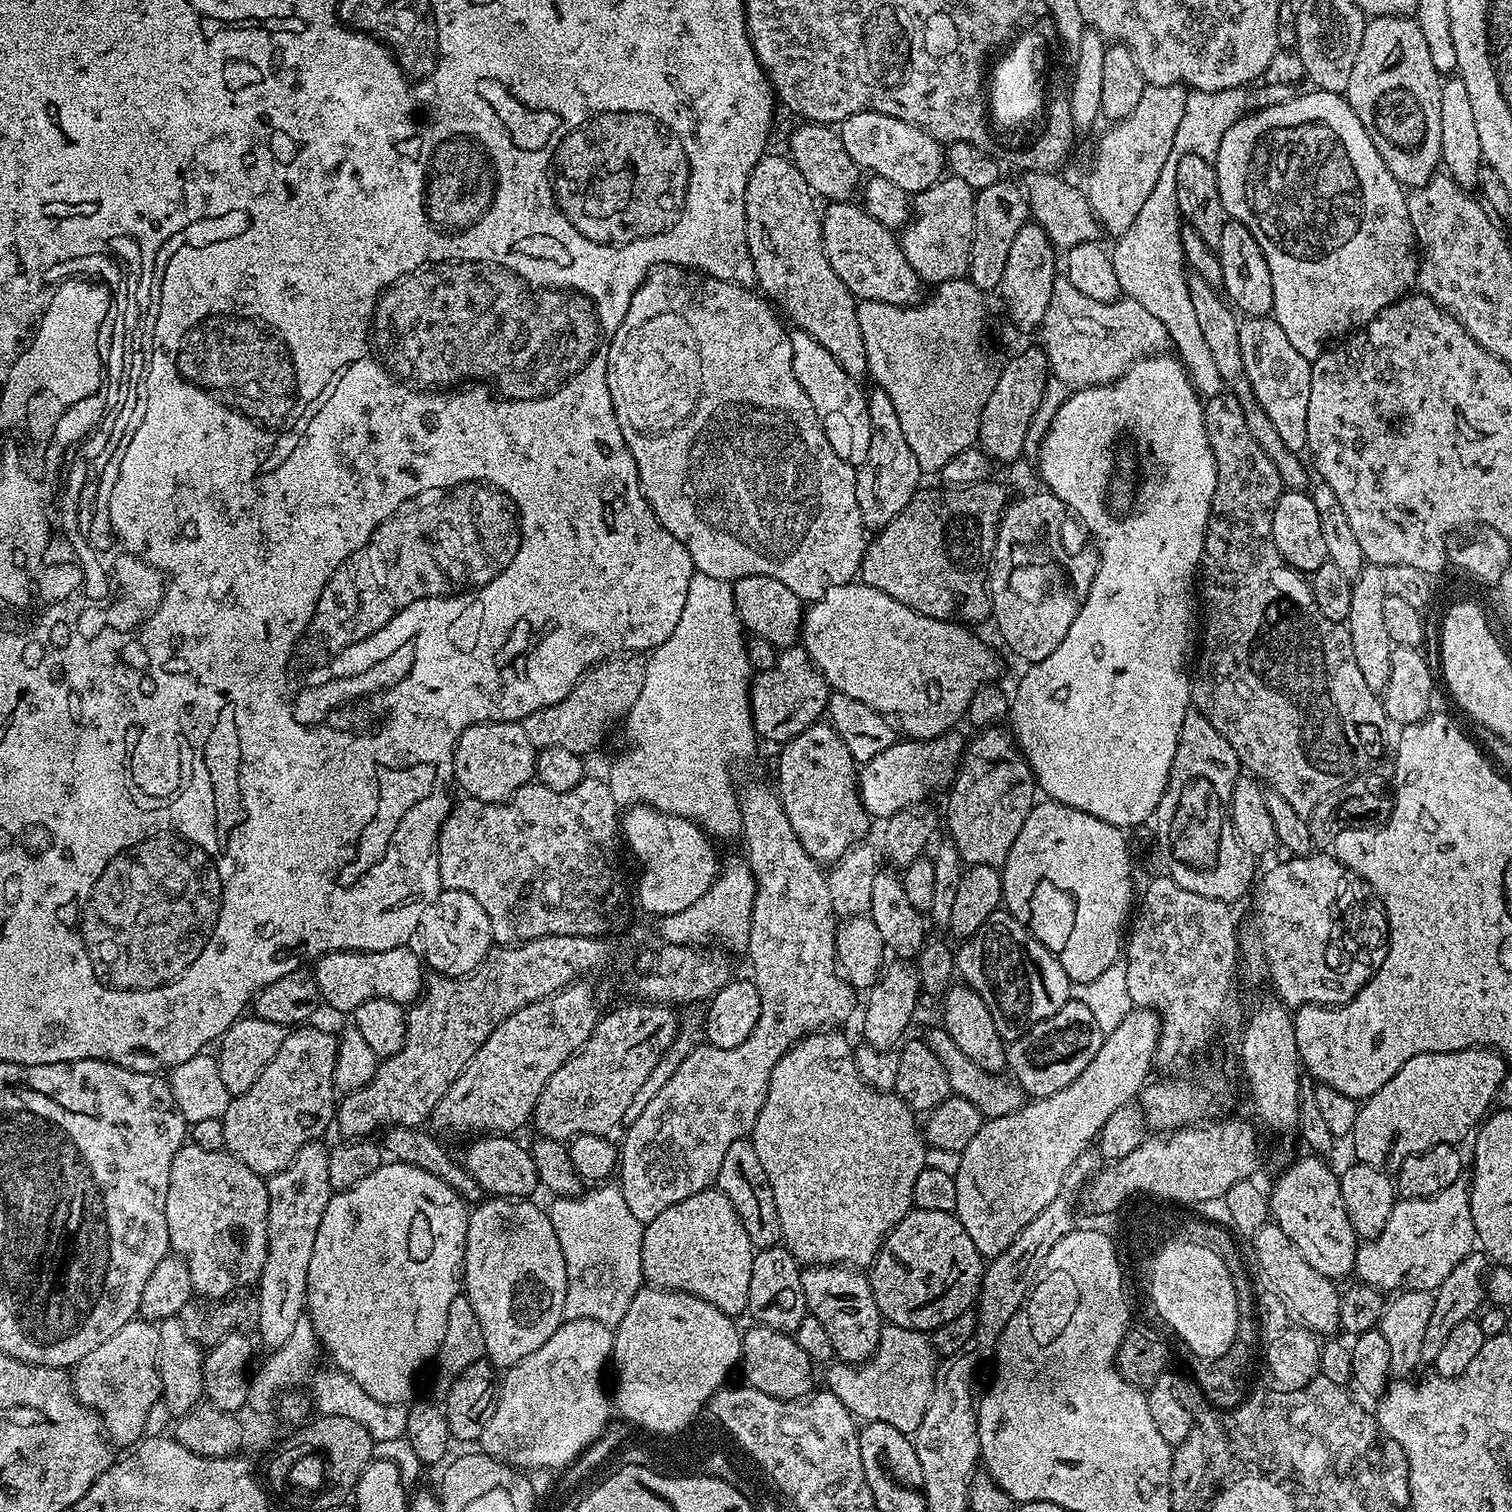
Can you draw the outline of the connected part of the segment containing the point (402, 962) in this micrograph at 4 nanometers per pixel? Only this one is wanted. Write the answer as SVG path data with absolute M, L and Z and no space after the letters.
M401 946L377 952L328 952L314 964L320 999L336 1012L351 1014L370 998L386 998L408 1006L419 997L426 983L426 968L421 957Z

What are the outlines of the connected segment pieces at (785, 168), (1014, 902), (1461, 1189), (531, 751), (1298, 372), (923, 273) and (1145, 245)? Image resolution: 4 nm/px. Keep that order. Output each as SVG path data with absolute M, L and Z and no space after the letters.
M765 154L760 157L754 170L751 171L750 178L747 179L743 204L746 218L746 246L754 262L755 283L760 284L759 291L779 309L783 319L793 329L805 331L834 356L846 374L860 378L867 373L868 366L856 314L858 300L842 282L842 278L834 274L826 258L821 230L823 221L819 209L816 210L815 202L817 203L811 188L789 157L782 154L781 156Z
M1044 798L1033 804L1002 866L1007 907L1013 916L1023 917L1028 931L1054 953L1072 984L1094 982L1098 974L1121 959L1126 925L1134 908L1132 856L1124 836L1127 836L1125 829L1110 826L1110 822L1094 818L1094 814Z
M1462 1174L1451 1186L1446 1186L1442 1194L1417 1200L1397 1199L1382 1234L1365 1239L1357 1247L1355 1279L1361 1284L1369 1284L1371 1288L1383 1290L1388 1294L1397 1290L1435 1293L1449 1277L1450 1272L1477 1247L1474 1218L1470 1210L1471 1193L1469 1177Z
M511 720L510 722L486 722L475 724L462 734L454 750L455 783L464 791L465 797L502 804L512 799L522 786L533 783L536 774L537 749L530 742L523 723Z
M1250 316L1240 320L1238 343L1242 346L1242 363L1246 365L1246 378L1250 378L1250 386L1254 390L1254 398L1258 398L1258 406L1270 418L1278 438L1297 454L1308 447L1306 438L1306 406L1310 406L1310 374L1312 361L1302 358L1298 350L1294 350L1290 338L1282 326L1271 316Z
M949 175L931 184L926 190L915 193L910 204L910 219L899 233L898 241L904 252L906 262L919 274L921 281L928 280L932 286L940 285L948 279L967 277L970 250L972 249L972 235L974 234L974 206L977 193L966 182L958 177Z
M1265 82L1230 90L1189 91L1186 98L1186 114L1182 114L1178 134L1174 134L1172 156L1166 158L1166 166L1162 166L1162 174L1158 174L1158 183L1154 186L1154 190L1150 190L1150 198L1146 198L1142 210L1138 210L1130 230L1119 236L1113 243L1116 245L1110 248L1112 269L1118 278L1121 293L1127 299L1146 306L1146 310L1150 310L1150 314L1154 314L1154 318L1158 318L1158 322L1166 326L1175 355L1187 370L1196 391L1204 398L1225 391L1226 385L1222 380L1222 374L1218 374L1209 348L1206 347L1204 335L1198 327L1198 318L1194 314L1194 305L1190 302L1186 265L1180 241L1182 217L1178 210L1176 193L1178 162L1186 158L1186 154L1198 154L1198 158L1215 161L1218 146L1222 146L1222 138L1226 138L1226 130L1230 130L1234 122L1238 122L1243 116L1255 112L1258 108L1278 106L1292 99L1293 95L1293 86L1270 85Z

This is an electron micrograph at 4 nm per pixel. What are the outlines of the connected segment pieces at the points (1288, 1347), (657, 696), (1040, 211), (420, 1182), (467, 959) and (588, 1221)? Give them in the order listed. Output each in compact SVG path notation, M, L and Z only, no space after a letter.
M1264 1290L1260 1296L1260 1340L1264 1343L1264 1364L1268 1367L1272 1392L1302 1390L1320 1375L1321 1341L1317 1333L1294 1323L1280 1307L1280 1299L1270 1290Z
M693 571L682 618L678 618L674 634L670 634L662 646L652 649L647 657L646 682L622 727L628 735L628 749L606 773L610 794L614 794L617 805L648 804L659 812L681 816L699 826L709 837L721 836L728 840L741 835L738 788L732 785L732 772L728 767L735 760L754 755L758 737L752 721L746 629L736 613L729 581Z
M1030 172L1023 179L1022 188L1026 193L1031 219L1039 224L1053 246L1067 250L1079 244L1090 244L1101 239L1100 223L1092 213L1087 195L1077 185L1068 184L1063 175L1056 172Z
M385 1162L378 1170L374 1170L374 1174L362 1178L362 1182L333 1191L318 1226L318 1238L314 1238L314 1254L310 1254L306 1312L316 1331L316 1339L322 1345L323 1355L325 1352L339 1371L347 1372L350 1378L354 1378L354 1382L358 1382L358 1386L362 1386L362 1390L366 1390L370 1398L378 1398L378 1402L383 1404L404 1404L411 1401L416 1375L423 1370L427 1360L428 1363L435 1361L436 1352L442 1346L442 1338L446 1338L446 1314L450 1314L450 1302L454 1302L454 1298L462 1292L468 1214L466 1202L454 1189L446 1186L442 1178L434 1178L434 1174L426 1174L426 1170L409 1164Z
M441 889L436 903L437 916L431 915L418 930L421 957L425 965L437 975L468 976L488 956L493 947L493 931L486 910L468 891Z
M612 1182L589 1187L579 1196L562 1196L551 1201L547 1209L554 1234L558 1234L558 1246L562 1246L562 1258L566 1258L566 1306L564 1314L570 1320L593 1320L609 1326L622 1322L630 1302L642 1287L642 1234L644 1225L630 1214L626 1198Z

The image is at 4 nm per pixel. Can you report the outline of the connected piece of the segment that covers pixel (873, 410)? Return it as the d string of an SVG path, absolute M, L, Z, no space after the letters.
M873 387L867 393L870 416L870 448L866 460L856 468L856 493L858 510L862 510L862 522L865 529L879 530L885 528L898 514L914 494L922 487L922 471L914 453L910 450L906 437L902 434L898 413L886 390Z

